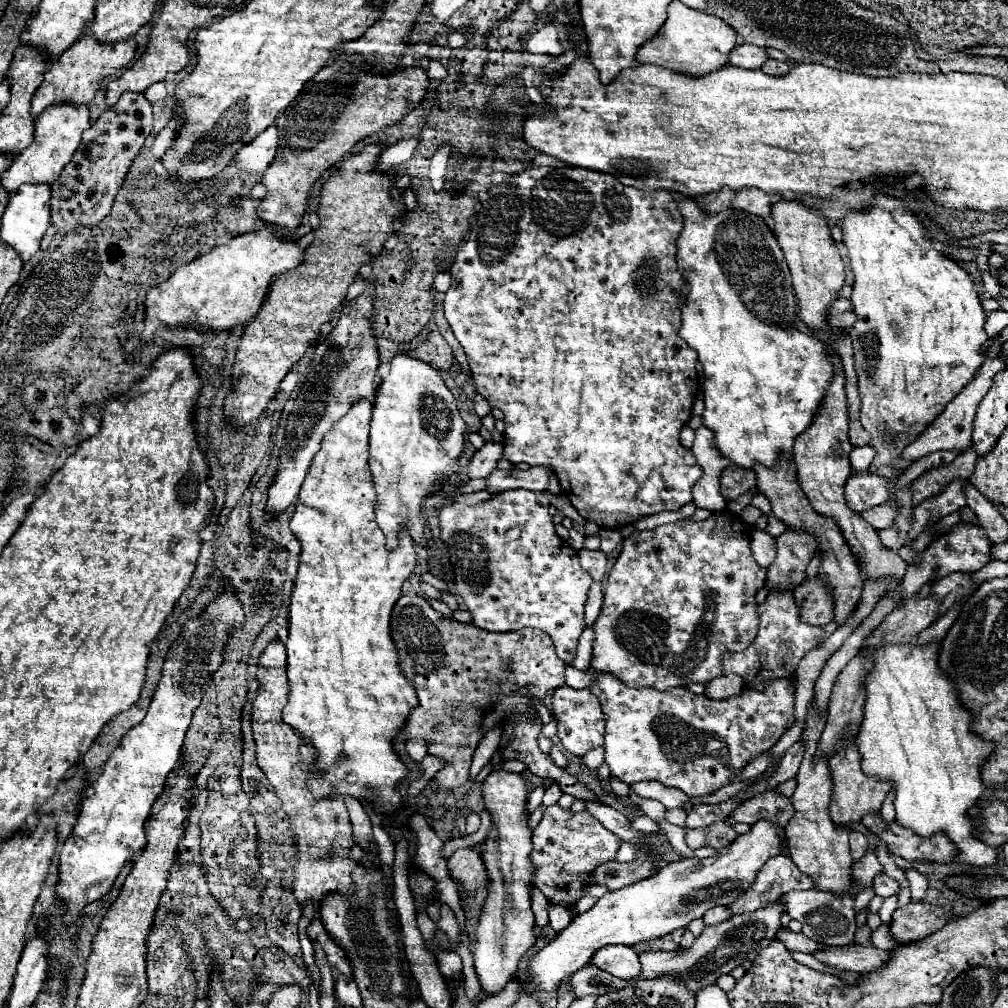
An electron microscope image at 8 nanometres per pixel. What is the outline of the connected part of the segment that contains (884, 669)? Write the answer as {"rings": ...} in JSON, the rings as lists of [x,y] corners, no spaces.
{"rings":[[[894,642],[894,644],[878,644],[878,646],[862,646],[862,656],[872,660],[872,670],[864,682],[866,686],[866,704],[864,704],[864,720],[860,732],[856,736],[856,746],[862,754],[862,772],[866,776],[886,780],[894,788],[894,808],[896,820],[900,826],[910,828],[920,838],[932,838],[934,834],[944,832],[948,840],[956,846],[954,862],[990,868],[998,860],[998,850],[986,846],[978,838],[976,820],[968,814],[970,808],[978,806],[984,794],[984,780],[980,776],[980,766],[984,766],[984,756],[992,750],[992,744],[984,744],[976,732],[970,730],[972,712],[960,708],[960,700],[956,700],[956,688],[952,688],[948,676],[940,676],[940,668],[936,668],[936,656],[940,656],[940,644],[910,644],[910,642]]]}

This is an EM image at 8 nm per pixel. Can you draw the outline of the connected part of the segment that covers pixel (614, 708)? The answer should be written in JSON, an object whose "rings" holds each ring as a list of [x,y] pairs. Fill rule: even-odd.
{"rings":[[[592,666],[584,672],[594,678],[590,690],[600,698],[604,710],[604,750],[606,764],[610,766],[610,780],[618,778],[628,786],[642,780],[658,780],[666,786],[684,790],[692,798],[712,794],[742,770],[746,762],[770,750],[782,732],[794,722],[794,686],[788,680],[772,680],[764,692],[742,690],[742,694],[728,700],[710,700],[706,696],[696,696],[686,688],[672,688],[668,692],[656,688],[628,688],[626,684],[620,684],[616,676],[596,672]]]}

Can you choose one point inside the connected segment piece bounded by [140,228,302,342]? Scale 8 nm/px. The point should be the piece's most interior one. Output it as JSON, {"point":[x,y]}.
{"point":[219,291]}

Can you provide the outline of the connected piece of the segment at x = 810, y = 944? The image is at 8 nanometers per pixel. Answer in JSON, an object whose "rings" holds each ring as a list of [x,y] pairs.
{"rings":[[[780,928],[778,932],[776,932],[776,938],[788,948],[788,950],[800,950],[800,952],[814,952],[814,950],[818,950],[822,944],[818,944],[818,942],[814,942],[814,940],[810,940],[808,936],[804,936],[802,932],[792,932],[790,928]]]}

